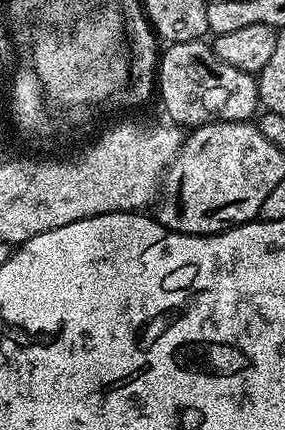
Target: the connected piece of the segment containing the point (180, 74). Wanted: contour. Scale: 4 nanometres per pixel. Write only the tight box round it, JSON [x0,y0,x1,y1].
[157,40,259,127]

